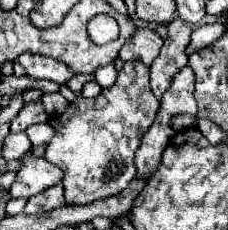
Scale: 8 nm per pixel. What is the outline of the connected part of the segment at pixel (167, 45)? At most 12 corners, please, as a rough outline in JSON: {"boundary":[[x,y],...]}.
{"boundary":[[180,17],[168,25],[164,47],[150,67],[158,99],[174,73],[188,65],[192,29]]}

